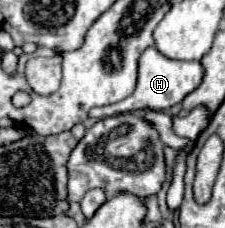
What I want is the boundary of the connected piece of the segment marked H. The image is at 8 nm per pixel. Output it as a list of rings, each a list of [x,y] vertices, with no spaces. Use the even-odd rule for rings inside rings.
[[[147,47],[139,57],[139,81],[137,81],[135,91],[115,105],[91,109],[89,117],[95,117],[95,119],[101,117],[103,119],[103,117],[119,115],[119,113],[129,113],[135,109],[139,109],[139,111],[147,111],[147,109],[165,111],[173,105],[181,103],[185,95],[195,91],[197,85],[201,83],[201,79],[203,79],[203,67],[199,61],[173,61],[173,59],[161,55],[155,47]]]

